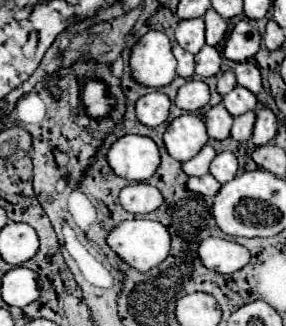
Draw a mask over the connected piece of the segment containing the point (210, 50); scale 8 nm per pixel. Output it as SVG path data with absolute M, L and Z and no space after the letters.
M203 46L199 54L195 54L195 74L215 76L219 72L221 72L221 54L213 46Z

